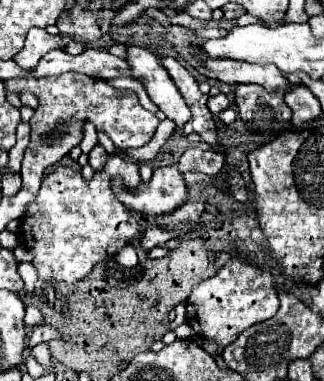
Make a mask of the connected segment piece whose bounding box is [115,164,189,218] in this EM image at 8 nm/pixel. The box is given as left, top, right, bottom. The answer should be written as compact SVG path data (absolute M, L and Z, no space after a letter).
M175 166L155 168L149 182L139 182L135 190L117 190L117 198L131 210L143 212L151 218L169 214L171 210L185 204L189 198L185 180Z

